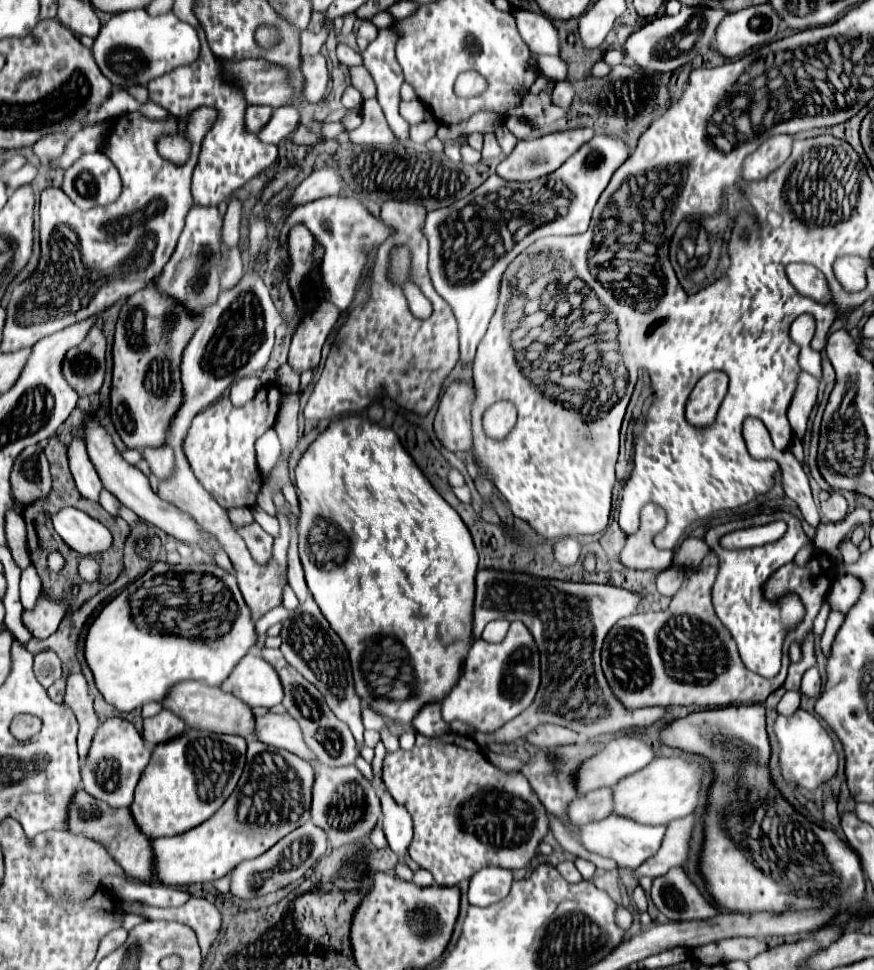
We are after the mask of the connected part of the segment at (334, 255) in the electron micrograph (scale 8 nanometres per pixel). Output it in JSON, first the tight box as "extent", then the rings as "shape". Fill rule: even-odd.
{"extent":[279,195,391,311],"shape":[[[339,195],[317,199],[293,209],[293,213],[287,217],[287,221],[283,223],[279,231],[279,241],[285,241],[289,231],[295,225],[305,225],[325,247],[325,257],[323,257],[323,267],[321,267],[325,299],[335,303],[341,311],[345,311],[351,305],[361,273],[365,271],[365,265],[367,265],[365,253],[371,253],[373,247],[377,247],[389,237],[391,233],[389,227],[381,219],[373,217],[357,199],[339,197]]]}

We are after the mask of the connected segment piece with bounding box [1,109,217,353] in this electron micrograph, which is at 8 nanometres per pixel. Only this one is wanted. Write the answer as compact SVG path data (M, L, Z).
M193 109L193 113L189 113L186 133L187 138L193 143L193 149L189 161L183 167L165 161L163 157L157 155L155 149L155 141L159 135L177 131L177 117L169 115L167 119L149 119L143 117L141 113L127 113L117 117L111 123L107 133L107 157L121 173L123 193L115 203L107 207L93 207L83 211L57 187L47 187L41 191L41 207L39 207L41 261L37 271L27 281L15 285L11 293L11 301L7 305L7 323L3 329L3 343L1 343L3 353L31 347L39 339L67 325L73 325L77 321L83 321L87 317L105 311L115 301L137 293L137 289L145 289L145 285L149 285L161 273L161 269L165 267L165 263L169 261L177 245L177 237L181 235L185 217L193 205L191 175L199 161L203 135L213 127L213 117L217 117L213 109Z

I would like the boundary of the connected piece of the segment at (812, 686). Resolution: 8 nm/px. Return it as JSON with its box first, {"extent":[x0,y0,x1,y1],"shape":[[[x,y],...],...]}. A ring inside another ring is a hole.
{"extent":[801,667,821,697],"shape":[[[817,667],[807,669],[807,673],[803,675],[801,693],[807,695],[807,697],[819,697],[819,693],[821,693],[821,677],[819,677]]]}

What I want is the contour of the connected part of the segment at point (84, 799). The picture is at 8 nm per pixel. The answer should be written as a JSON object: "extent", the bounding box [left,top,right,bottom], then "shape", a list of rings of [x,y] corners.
{"extent":[69,791,153,881],"shape":[[[77,791],[77,797],[73,797],[73,805],[69,805],[69,833],[81,833],[97,841],[123,867],[127,877],[133,877],[137,881],[153,879],[153,853],[149,839],[139,831],[127,807],[109,809],[105,801],[97,801],[85,791]]]}

